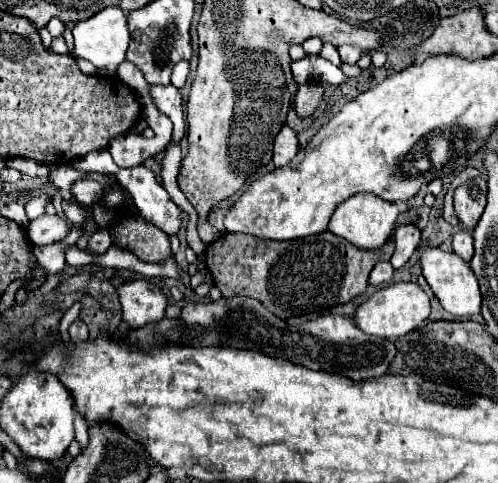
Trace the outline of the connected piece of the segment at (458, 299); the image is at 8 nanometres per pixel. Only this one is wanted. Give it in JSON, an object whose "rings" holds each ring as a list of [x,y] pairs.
{"rings":[[[426,248],[422,252],[422,274],[446,312],[454,316],[472,316],[480,312],[482,298],[480,298],[478,280],[470,270],[468,262],[454,256],[454,252],[444,252],[440,248]]]}

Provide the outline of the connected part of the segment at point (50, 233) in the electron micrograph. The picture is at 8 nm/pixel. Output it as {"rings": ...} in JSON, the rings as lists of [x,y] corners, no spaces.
{"rings":[[[42,214],[36,220],[28,222],[28,238],[32,244],[36,246],[44,246],[44,244],[54,244],[58,240],[62,240],[68,234],[70,226],[68,222],[64,222],[58,216],[48,216]]]}

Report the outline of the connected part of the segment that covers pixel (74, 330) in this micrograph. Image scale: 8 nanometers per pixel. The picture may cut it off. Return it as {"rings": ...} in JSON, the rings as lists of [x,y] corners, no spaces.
{"rings":[[[81,320],[73,322],[69,327],[68,332],[74,342],[86,341],[89,338],[88,327]]]}

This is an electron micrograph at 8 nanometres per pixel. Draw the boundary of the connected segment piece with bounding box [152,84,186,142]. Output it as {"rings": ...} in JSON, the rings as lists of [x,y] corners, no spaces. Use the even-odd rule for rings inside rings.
{"rings":[[[152,86],[152,98],[156,102],[156,106],[174,122],[174,132],[172,132],[172,140],[180,142],[186,130],[184,124],[184,110],[182,110],[182,98],[178,88],[170,86]]]}

